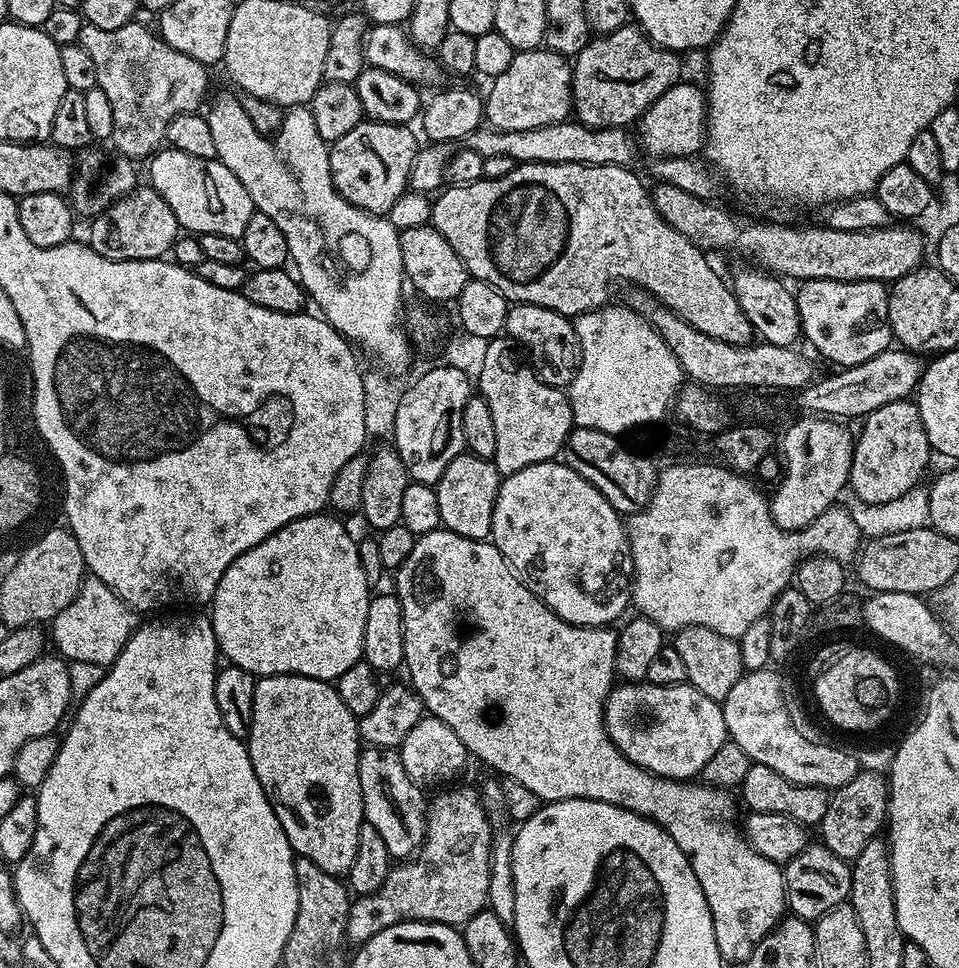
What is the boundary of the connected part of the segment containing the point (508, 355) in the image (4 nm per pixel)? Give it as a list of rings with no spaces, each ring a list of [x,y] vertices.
[[[501,334],[488,341],[486,358],[478,377],[478,392],[494,418],[492,460],[501,477],[514,474],[538,462],[556,460],[574,427],[572,401],[561,389],[542,382],[535,367],[520,361],[521,349],[515,340]]]

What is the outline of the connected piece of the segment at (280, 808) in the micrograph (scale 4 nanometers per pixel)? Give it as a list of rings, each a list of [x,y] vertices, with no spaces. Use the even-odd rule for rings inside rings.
[[[261,676],[256,681],[254,690],[254,722],[250,726],[250,734],[246,737],[248,757],[254,766],[254,774],[258,774],[258,782],[282,826],[288,839],[289,849],[296,856],[305,856],[314,862],[314,866],[322,866],[326,874],[347,877],[350,866],[354,866],[354,854],[358,854],[358,830],[366,823],[364,818],[364,803],[362,802],[362,786],[358,778],[358,762],[362,751],[360,725],[358,717],[346,710],[346,702],[336,692],[329,681],[310,678],[309,676]]]

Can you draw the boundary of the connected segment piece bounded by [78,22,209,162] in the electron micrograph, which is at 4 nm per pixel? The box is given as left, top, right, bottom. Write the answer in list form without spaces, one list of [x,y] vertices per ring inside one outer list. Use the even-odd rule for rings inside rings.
[[[140,22],[118,26],[118,30],[98,30],[85,23],[78,42],[90,53],[98,70],[96,87],[106,94],[113,111],[111,143],[133,162],[139,156],[151,157],[165,143],[170,121],[183,112],[197,111],[208,92],[205,64],[174,50]]]

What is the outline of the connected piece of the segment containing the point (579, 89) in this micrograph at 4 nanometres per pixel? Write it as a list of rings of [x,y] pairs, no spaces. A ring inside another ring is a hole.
[[[629,22],[623,28],[614,30],[609,36],[597,35],[574,58],[572,64],[572,106],[579,123],[591,128],[623,128],[635,125],[641,114],[666,90],[681,83],[681,57],[677,53],[660,48],[648,39],[646,33],[635,23]]]

